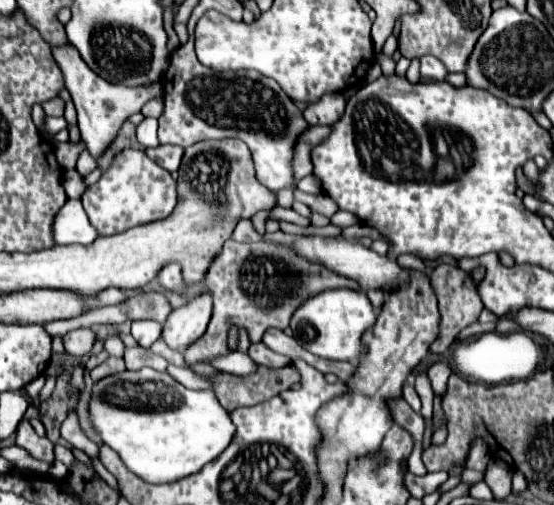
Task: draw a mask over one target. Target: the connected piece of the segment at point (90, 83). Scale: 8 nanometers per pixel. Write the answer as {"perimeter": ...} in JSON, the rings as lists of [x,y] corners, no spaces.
{"perimeter":[[[67,43],[67,47],[51,47],[53,59],[55,63],[61,67],[63,79],[65,79],[65,87],[71,93],[71,99],[75,103],[77,115],[79,115],[79,131],[81,131],[81,139],[87,143],[87,149],[91,151],[93,157],[99,157],[109,143],[115,139],[117,131],[121,129],[123,121],[127,117],[131,117],[133,113],[141,111],[141,107],[153,99],[153,97],[161,97],[161,85],[141,85],[141,87],[125,87],[125,85],[113,85],[107,83],[105,79],[101,79],[99,75],[95,75],[81,59],[79,51]]]}

